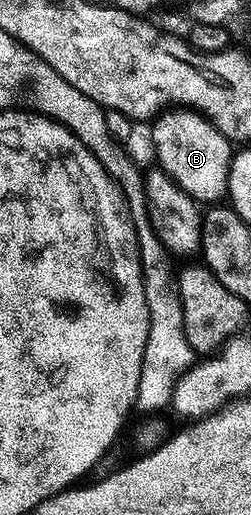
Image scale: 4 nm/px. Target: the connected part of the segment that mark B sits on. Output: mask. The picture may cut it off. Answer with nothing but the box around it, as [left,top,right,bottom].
[151,109,235,205]

